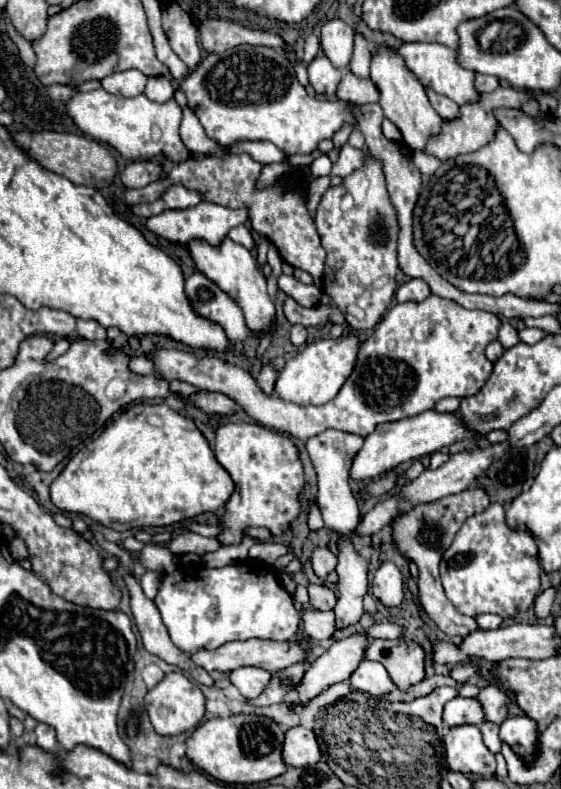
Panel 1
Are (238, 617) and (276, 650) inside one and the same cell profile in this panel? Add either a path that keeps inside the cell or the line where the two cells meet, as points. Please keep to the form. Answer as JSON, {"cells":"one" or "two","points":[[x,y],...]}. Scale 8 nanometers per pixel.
{"cells":"two","points":[[189,654],[197,653],[202,649],[213,651],[232,641],[247,641],[253,638],[291,641],[296,638]]}

